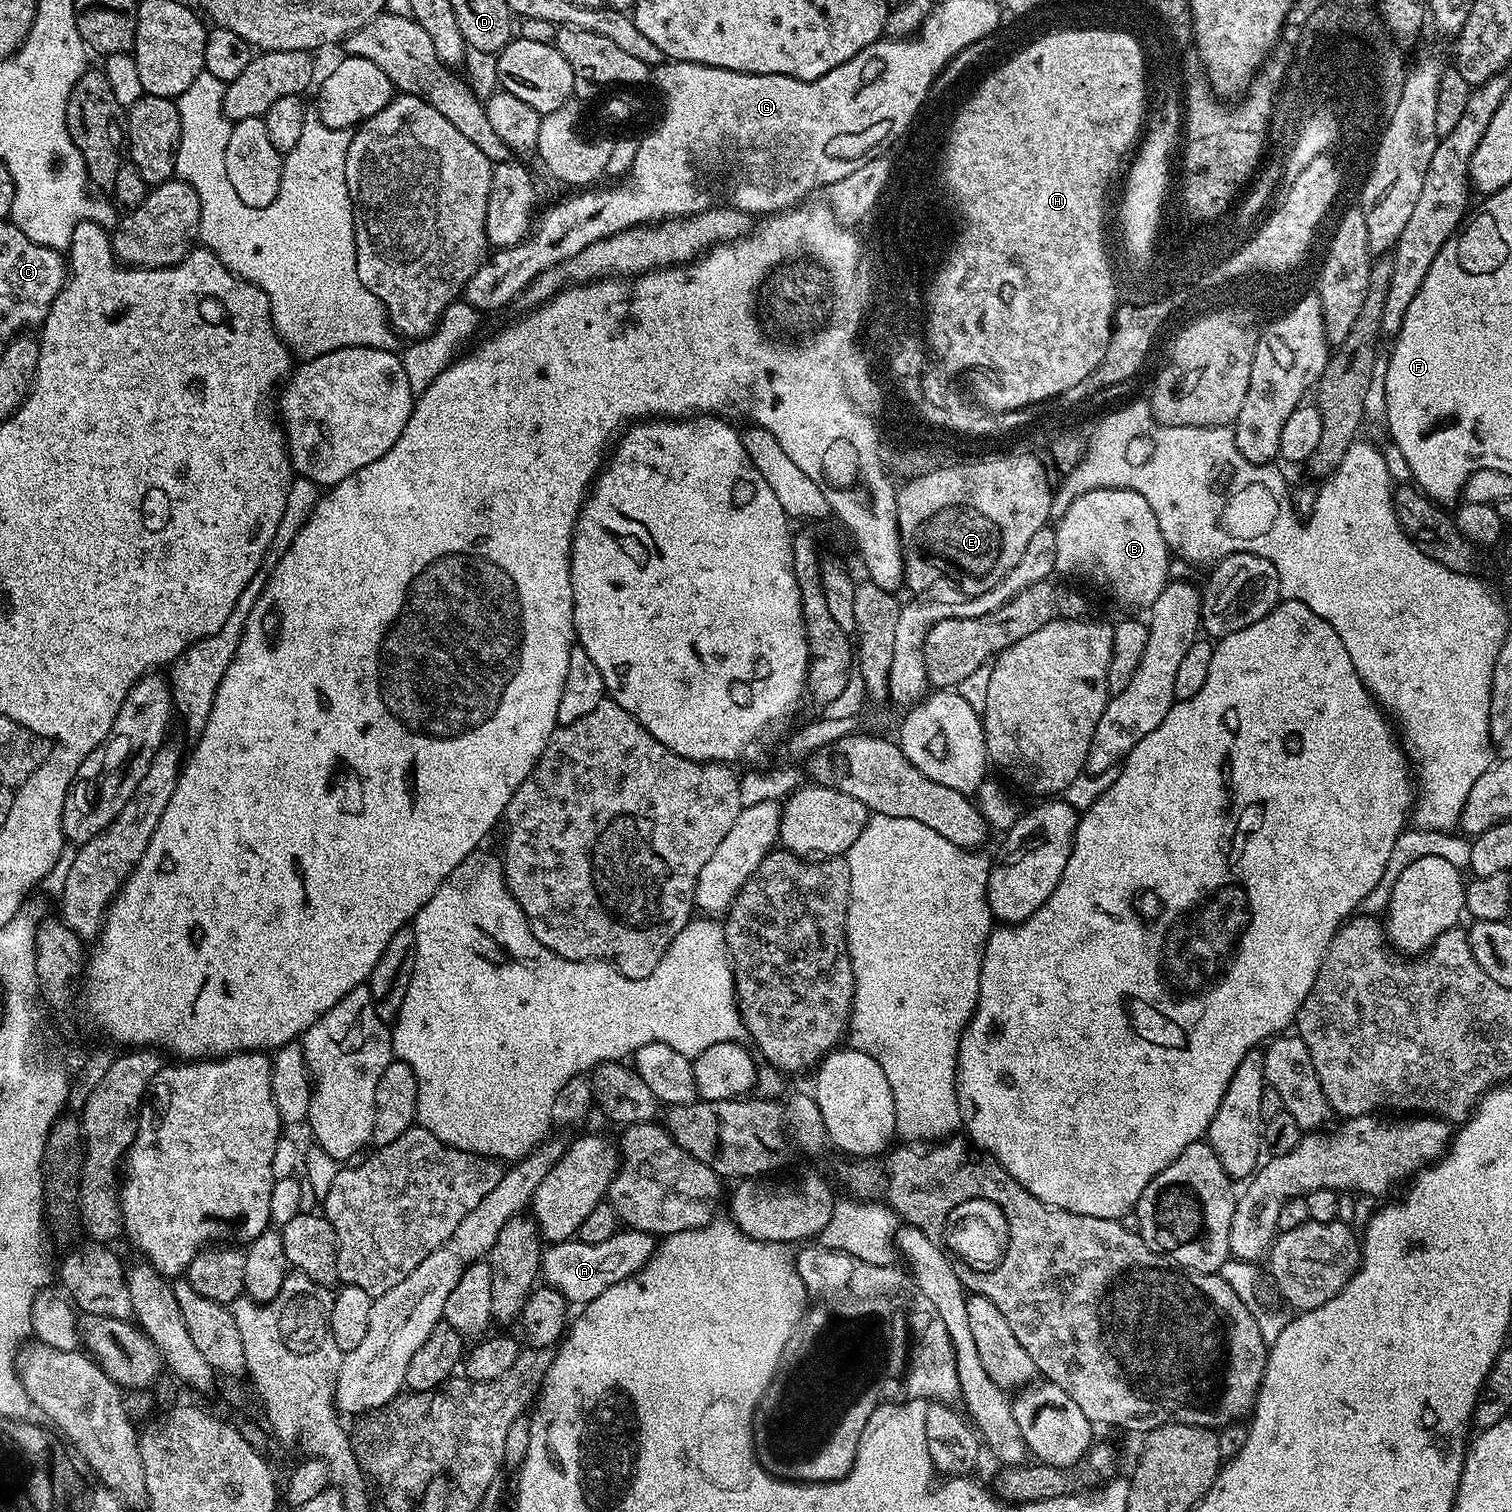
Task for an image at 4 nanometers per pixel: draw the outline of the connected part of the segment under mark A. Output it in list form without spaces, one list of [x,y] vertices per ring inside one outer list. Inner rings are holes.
[[[633,1228],[618,1230],[606,1242],[594,1242],[587,1244],[578,1238],[563,1240],[561,1244],[553,1244],[543,1249],[540,1257],[540,1276],[547,1287],[558,1290],[560,1294],[567,1298],[569,1305],[583,1306],[589,1304],[602,1290],[610,1290],[618,1282],[638,1274],[650,1262],[650,1258],[656,1254],[657,1237],[651,1236],[648,1232],[639,1232]]]

